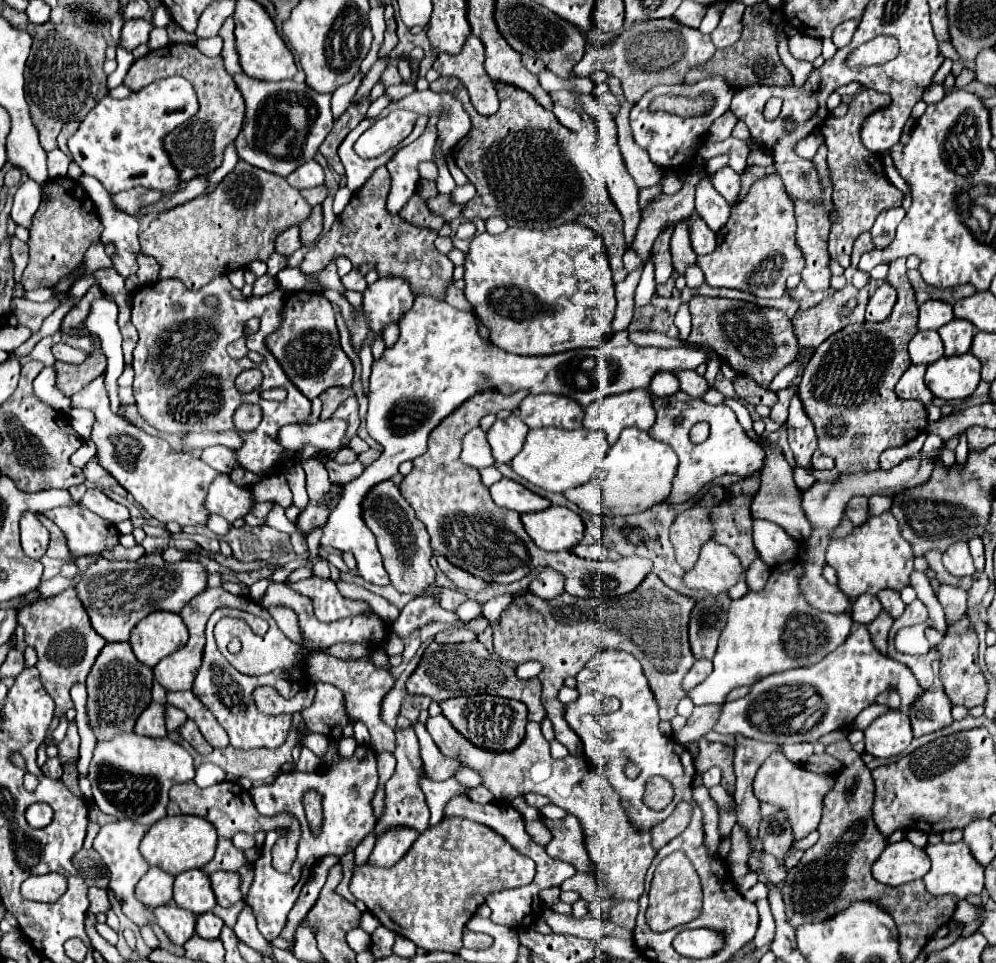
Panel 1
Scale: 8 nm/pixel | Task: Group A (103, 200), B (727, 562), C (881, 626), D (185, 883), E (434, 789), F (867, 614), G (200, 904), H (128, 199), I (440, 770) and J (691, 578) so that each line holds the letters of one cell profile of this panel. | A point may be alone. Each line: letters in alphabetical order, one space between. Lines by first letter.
A
B J
C
D G
E
F
H
I

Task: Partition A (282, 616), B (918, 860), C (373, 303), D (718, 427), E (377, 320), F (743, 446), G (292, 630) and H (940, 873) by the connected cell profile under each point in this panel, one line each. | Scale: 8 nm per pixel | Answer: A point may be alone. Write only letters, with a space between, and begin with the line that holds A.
A G
B
C E
D F
H

